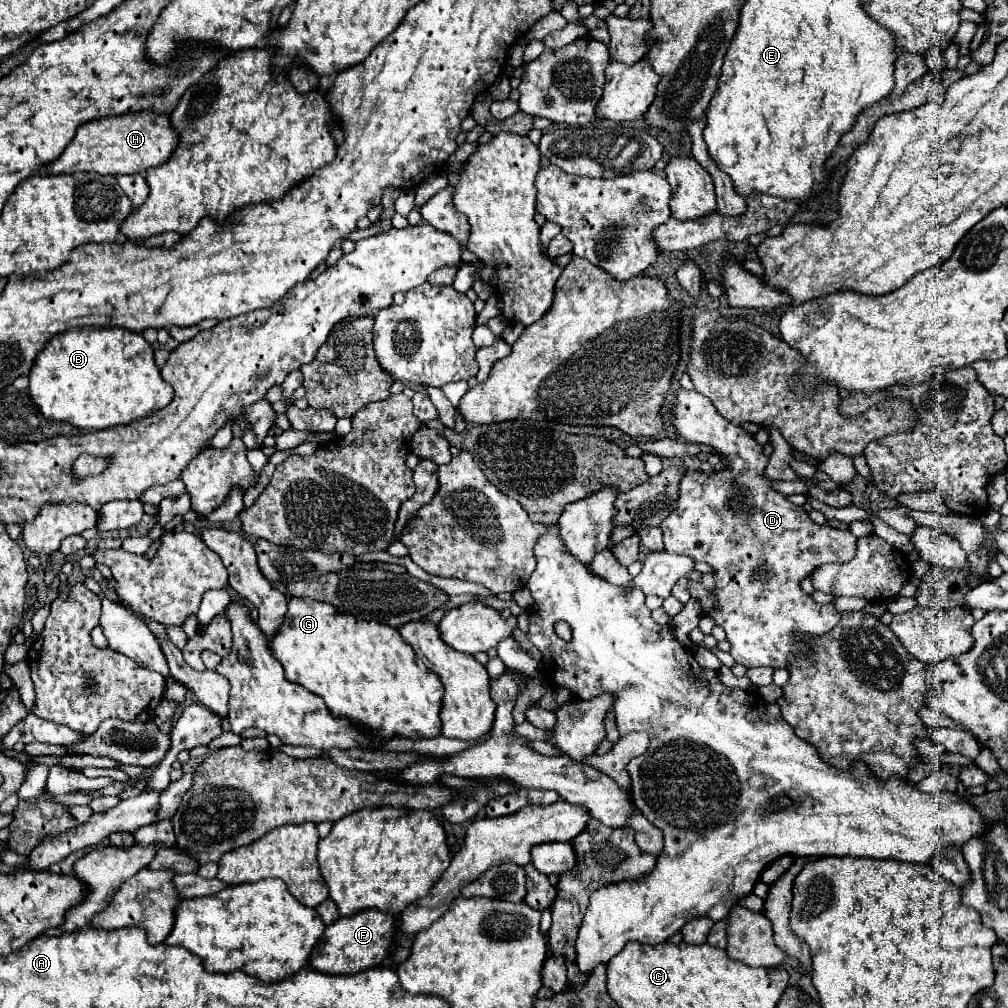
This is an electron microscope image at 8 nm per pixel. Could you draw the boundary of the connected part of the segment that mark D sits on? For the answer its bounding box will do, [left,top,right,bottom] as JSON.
[661,391,855,667]

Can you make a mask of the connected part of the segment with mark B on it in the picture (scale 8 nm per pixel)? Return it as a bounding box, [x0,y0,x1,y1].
[29,327,173,431]

